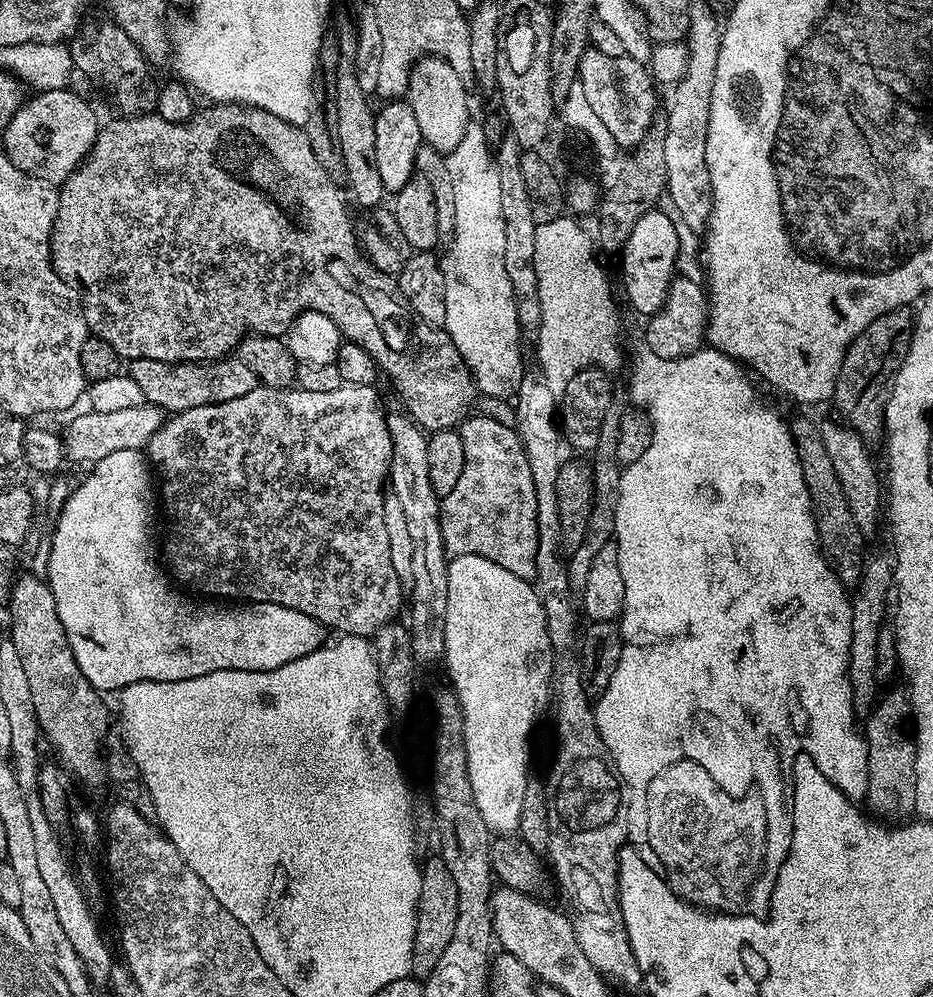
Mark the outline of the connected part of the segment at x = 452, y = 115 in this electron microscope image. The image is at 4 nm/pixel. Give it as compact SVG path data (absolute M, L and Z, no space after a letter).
M421 56L412 66L412 73L408 75L408 90L406 103L414 110L414 119L418 121L418 130L422 130L425 145L431 145L434 151L447 154L455 150L458 142L462 142L462 134L466 134L466 126L470 123L468 116L468 92L466 81L454 70L449 60L440 56Z

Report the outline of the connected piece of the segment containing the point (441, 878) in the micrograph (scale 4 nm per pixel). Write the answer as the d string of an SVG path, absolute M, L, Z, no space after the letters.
M432 854L428 861L423 861L420 877L422 886L416 903L416 929L410 972L413 977L427 978L434 966L438 966L438 958L442 958L446 946L450 946L450 938L454 938L454 926L458 923L458 885L454 883L454 874L450 874L446 862L442 862L436 854Z

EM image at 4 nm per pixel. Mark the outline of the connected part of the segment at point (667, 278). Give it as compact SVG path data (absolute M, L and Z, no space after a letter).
M660 211L647 212L645 216L638 218L638 222L634 222L634 228L630 230L630 236L626 238L618 256L624 292L628 295L633 310L641 312L641 317L644 318L653 316L662 306L662 302L666 302L668 288L678 272L676 259L680 256L681 229L671 215L668 217Z

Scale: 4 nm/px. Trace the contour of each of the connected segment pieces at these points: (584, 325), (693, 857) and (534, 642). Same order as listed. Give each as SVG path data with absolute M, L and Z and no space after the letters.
M565 214L554 222L539 225L534 238L532 265L536 270L536 296L540 299L540 368L544 371L543 379L552 386L565 385L568 379L564 374L574 376L589 366L611 370L620 364L620 316L616 313L616 300L612 297L608 276L592 253L594 240L589 229L587 232L571 218Z
M685 758L656 773L644 795L645 843L662 864L668 887L681 900L706 910L734 912L742 900L745 884L759 873L763 865L765 832L736 832L736 816L744 824L744 799L724 793L715 785L714 775L701 762Z
M474 554L453 556L448 561L449 589L447 591L446 622L445 622L445 652L443 667L448 667L450 687L456 693L460 703L460 714L464 718L464 745L466 746L466 766L470 786L474 788L474 802L478 802L478 814L482 814L482 822L486 822L489 833L512 834L519 826L519 814L522 809L522 798L525 797L527 782L530 777L528 771L528 739L532 736L532 727L536 724L536 715L540 707L550 700L550 685L554 680L554 653L552 643L548 637L544 603L540 600L540 593L529 581L518 578L518 574L510 574L510 570L502 570L498 562L490 562L486 558L478 558Z

